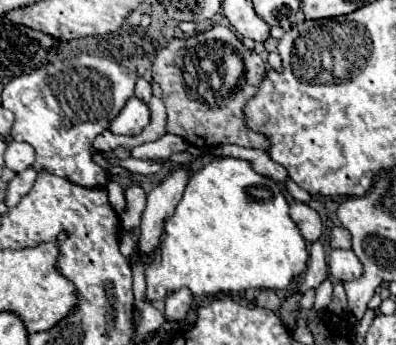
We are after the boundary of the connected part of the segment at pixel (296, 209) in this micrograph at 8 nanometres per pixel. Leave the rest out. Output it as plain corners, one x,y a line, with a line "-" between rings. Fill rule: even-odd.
295,201
295,203
291,205
289,215
293,217
293,221
297,221
297,225
299,225
301,235
305,237
305,241
313,243
313,241
317,241
317,239
321,237
321,233
323,233
323,223
321,223
319,213
317,213
313,207
309,207
307,203

